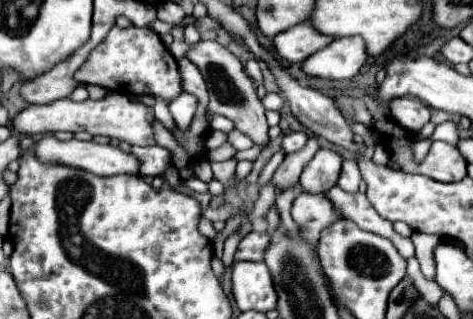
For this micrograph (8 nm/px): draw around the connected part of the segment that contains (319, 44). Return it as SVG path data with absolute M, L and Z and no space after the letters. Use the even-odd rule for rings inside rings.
M301 22L273 38L275 52L287 62L303 62L307 56L325 48L333 38L313 30L309 22Z

